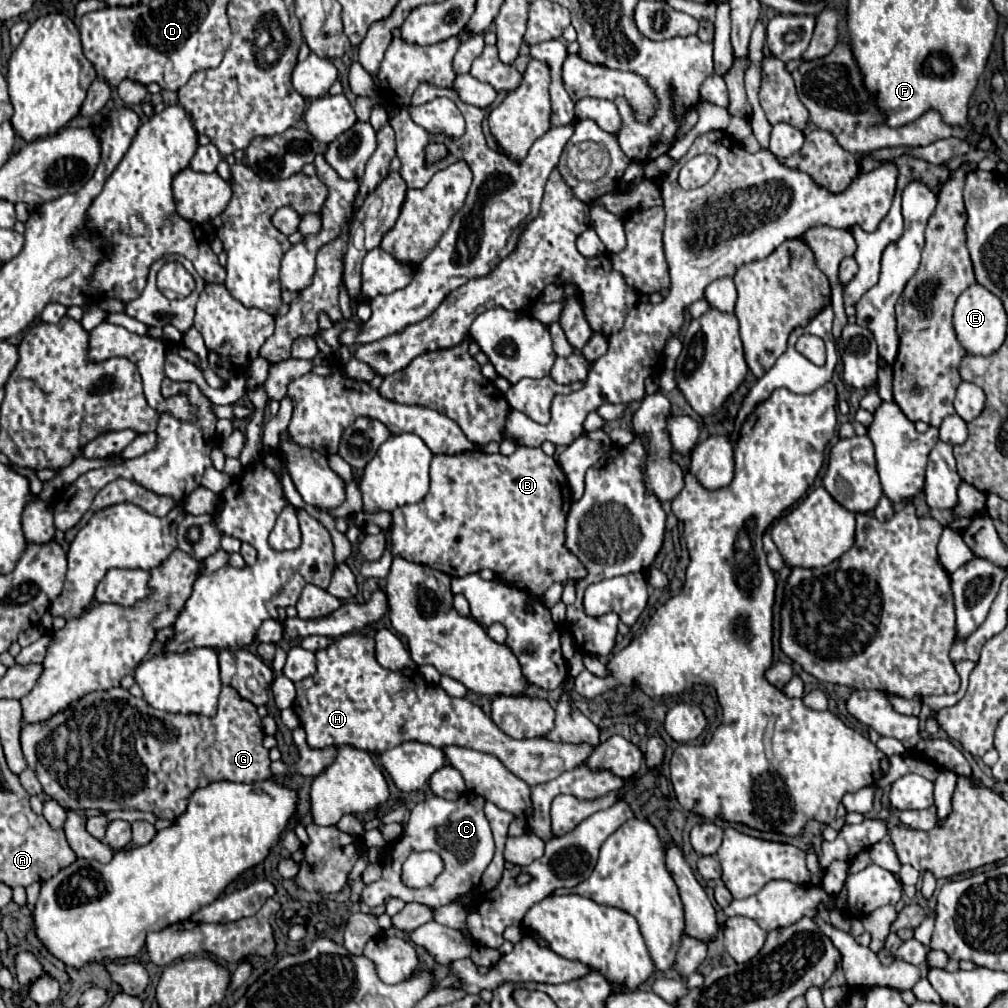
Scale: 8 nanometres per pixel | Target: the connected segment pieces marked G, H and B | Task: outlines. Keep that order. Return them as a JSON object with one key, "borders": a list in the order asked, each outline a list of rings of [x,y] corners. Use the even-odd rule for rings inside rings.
{"borders":[[[[223,685],[215,717],[159,711],[143,697],[137,699],[127,689],[113,687],[109,691],[93,691],[75,701],[75,719],[71,721],[75,725],[69,727],[67,723],[69,721],[55,727],[53,719],[49,719],[43,723],[23,723],[21,727],[21,747],[27,765],[35,769],[45,795],[59,801],[65,809],[137,809],[153,811],[159,819],[177,819],[187,811],[189,797],[201,787],[215,781],[257,783],[273,777],[269,749],[263,747],[265,733],[261,729],[261,717],[255,705],[239,697],[231,685]],[[163,761],[171,761],[171,773],[165,769]]],[[[347,633],[335,639],[333,645],[327,649],[321,649],[317,655],[317,671],[315,675],[301,679],[295,683],[297,697],[293,703],[293,711],[297,713],[305,733],[307,743],[313,749],[323,749],[331,745],[351,745],[369,753],[383,753],[391,747],[397,747],[405,741],[419,741],[429,743],[433,747],[445,747],[445,745],[459,745],[469,747],[475,751],[491,753],[501,759],[501,763],[519,779],[523,779],[527,785],[539,785],[547,783],[561,773],[573,769],[575,765],[581,765],[587,761],[587,757],[593,751],[591,743],[555,743],[545,737],[539,739],[513,739],[505,735],[489,715],[483,713],[479,705],[473,705],[471,701],[457,699],[447,695],[439,685],[431,685],[423,679],[423,675],[417,669],[403,669],[403,671],[391,671],[377,663],[375,657],[375,641],[373,637],[361,635],[361,633]]],[[[517,447],[509,457],[483,451],[435,455],[431,461],[431,489],[425,499],[393,511],[391,553],[411,563],[443,571],[449,577],[463,577],[487,567],[495,577],[503,577],[503,581],[511,581],[511,585],[523,585],[523,589],[543,595],[555,581],[565,583],[585,577],[579,559],[565,547],[565,517],[569,507],[571,489],[565,473],[553,457],[543,453],[543,449]]]]}

